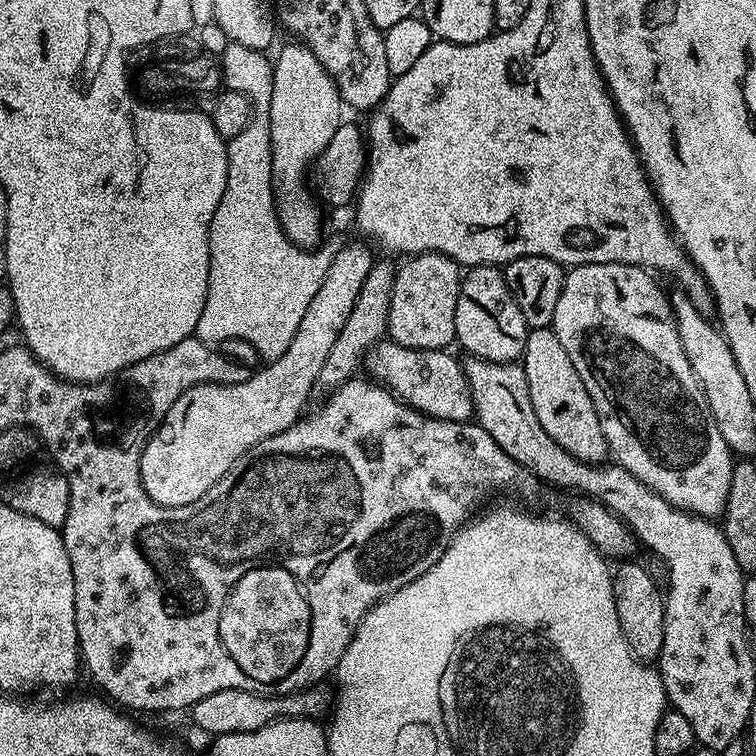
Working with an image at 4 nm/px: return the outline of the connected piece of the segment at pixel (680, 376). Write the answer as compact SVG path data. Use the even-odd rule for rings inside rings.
M578 264L569 267L564 273L562 294L558 294L558 306L554 306L554 318L551 322L552 333L562 342L566 354L570 354L570 362L574 362L574 370L578 370L578 378L582 378L582 386L590 394L594 402L594 410L598 410L598 418L602 422L602 434L606 434L606 442L611 459L622 465L634 478L641 480L650 490L654 490L666 502L670 502L683 512L693 512L696 516L720 518L724 515L726 494L730 494L730 474L734 463L734 454L728 449L726 438L722 438L714 418L710 414L710 406L706 402L706 394L690 366L690 358L686 358L686 350L682 350L682 338L678 338L676 317L672 314L672 301L669 293L663 292L656 285L656 280L647 268L639 268L636 264Z

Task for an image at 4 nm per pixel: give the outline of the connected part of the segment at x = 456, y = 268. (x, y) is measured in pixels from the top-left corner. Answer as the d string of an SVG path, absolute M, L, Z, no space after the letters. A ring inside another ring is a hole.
M421 252L396 270L396 281L390 298L387 335L396 344L418 350L441 350L456 338L454 314L462 279L461 265L440 252Z

